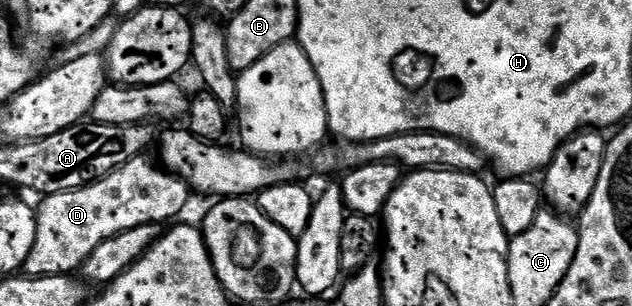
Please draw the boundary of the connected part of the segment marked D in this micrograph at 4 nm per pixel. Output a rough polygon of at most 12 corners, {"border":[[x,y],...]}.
{"border":[[149,157],[44,196],[24,274],[73,275],[168,224],[191,188]]}

